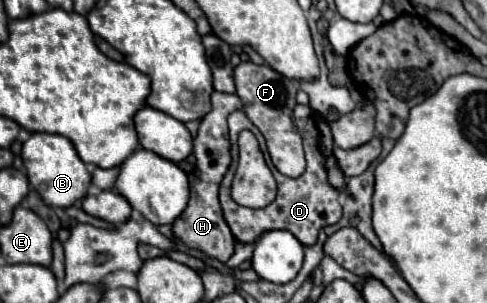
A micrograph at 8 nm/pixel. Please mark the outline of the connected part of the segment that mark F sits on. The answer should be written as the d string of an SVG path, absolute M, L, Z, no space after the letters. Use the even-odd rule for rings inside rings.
M251 61L239 63L235 67L235 85L237 95L243 101L243 111L247 117L259 127L267 141L267 151L271 155L273 165L287 177L299 177L305 171L305 157L301 135L293 123L293 109L295 109L295 95L297 95L297 81L279 75L269 65L255 65Z

